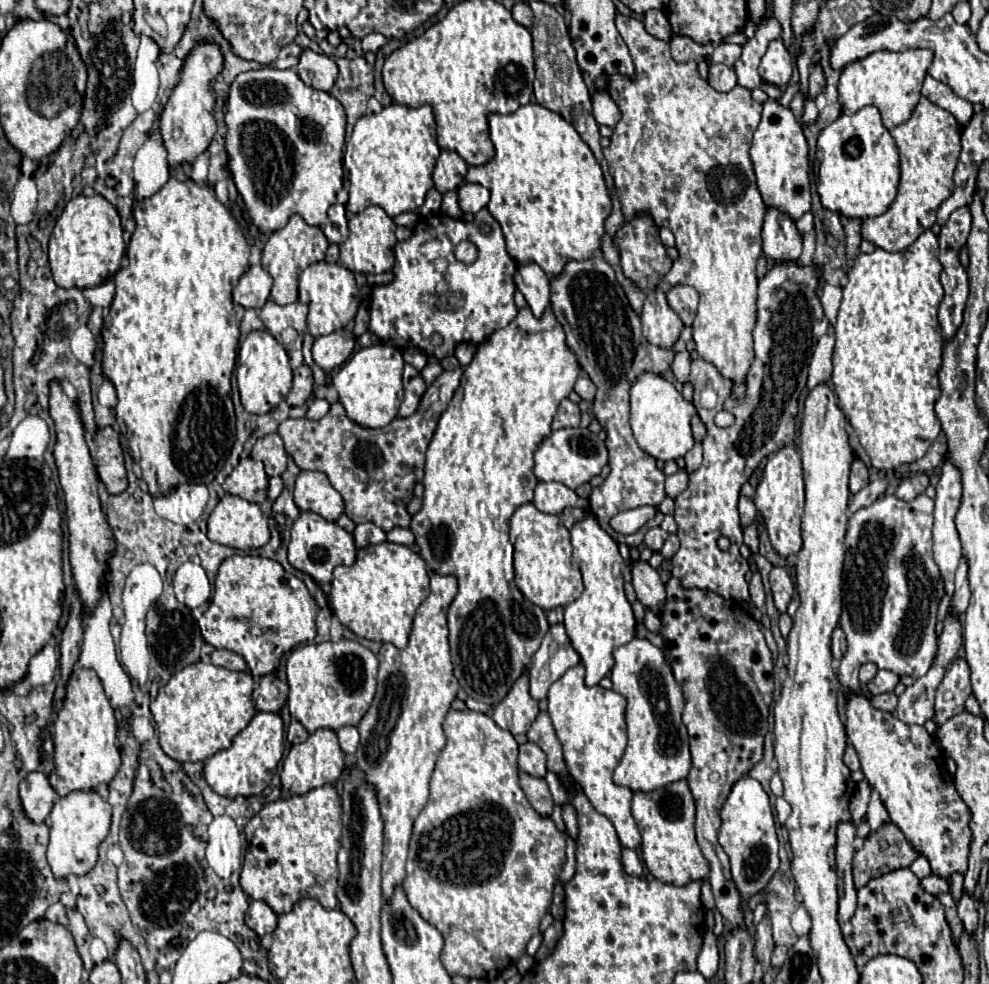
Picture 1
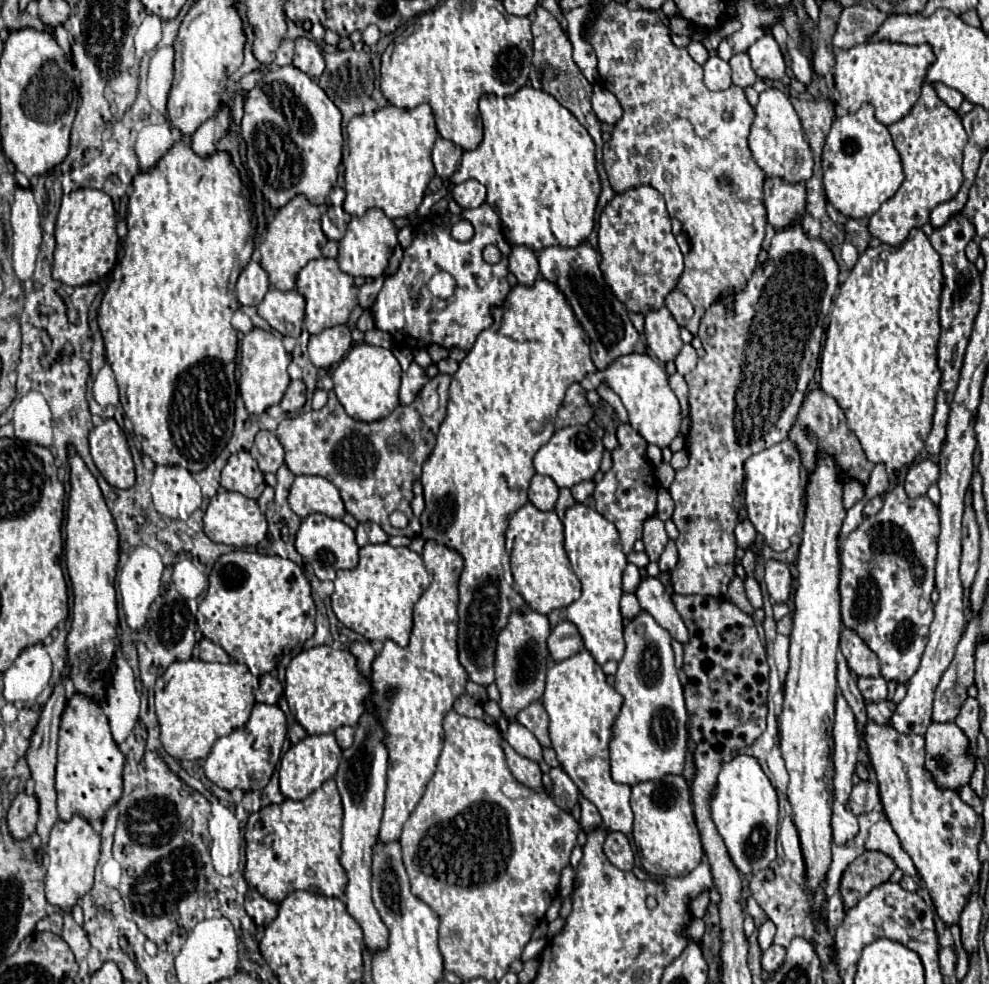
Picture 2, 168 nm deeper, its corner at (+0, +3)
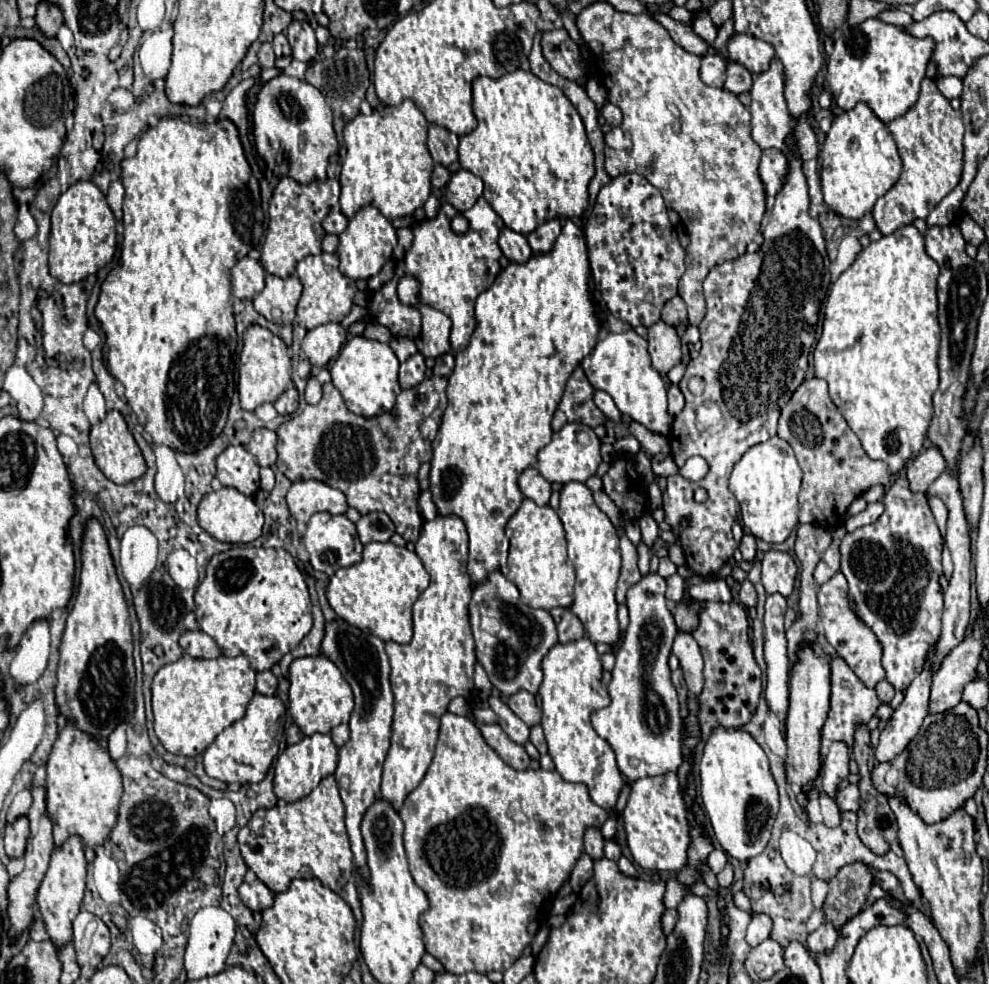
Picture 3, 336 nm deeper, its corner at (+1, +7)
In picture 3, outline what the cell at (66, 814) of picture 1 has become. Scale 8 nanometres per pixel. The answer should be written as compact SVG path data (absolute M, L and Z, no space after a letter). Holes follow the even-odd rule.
M69 836L61 846L55 846L51 854L51 864L49 870L45 872L45 878L39 886L37 902L39 902L39 912L41 918L47 926L47 932L51 940L61 946L73 938L71 924L75 916L79 914L81 902L83 902L83 892L85 892L85 878L87 878L87 858L85 858L85 848L79 836Z

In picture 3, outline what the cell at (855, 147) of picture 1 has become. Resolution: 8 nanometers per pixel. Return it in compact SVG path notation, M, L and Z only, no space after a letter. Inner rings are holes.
M859 102L855 108L835 116L821 148L821 186L825 204L843 218L863 218L873 210L879 196L883 196L901 176L901 158L893 136L873 110Z

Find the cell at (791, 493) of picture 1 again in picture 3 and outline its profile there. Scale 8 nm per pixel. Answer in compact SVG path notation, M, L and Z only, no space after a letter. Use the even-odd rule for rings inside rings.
M773 436L767 442L749 448L743 454L743 458L735 464L729 480L729 488L741 506L741 522L745 530L769 544L785 542L789 534L797 528L799 486L801 486L801 468L797 464L793 448L779 436Z

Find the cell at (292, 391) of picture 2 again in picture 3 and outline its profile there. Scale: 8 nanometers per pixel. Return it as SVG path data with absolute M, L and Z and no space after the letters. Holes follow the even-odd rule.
M293 386L293 388L289 388L289 390L285 390L281 396L279 396L279 400L275 402L275 410L279 412L279 414L293 414L295 410L299 408L299 392L297 392L297 388Z

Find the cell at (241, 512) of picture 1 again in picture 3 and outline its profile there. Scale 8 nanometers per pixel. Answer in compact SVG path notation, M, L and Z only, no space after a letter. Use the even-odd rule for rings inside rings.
M221 488L217 492L205 494L199 504L199 526L209 532L213 538L229 544L249 544L261 536L263 528L263 512L257 508L253 498L241 494L235 488Z

